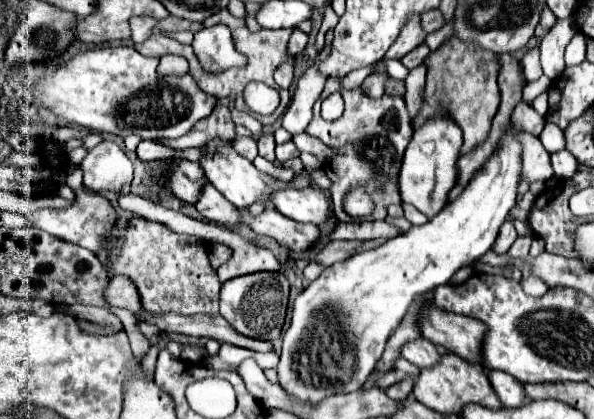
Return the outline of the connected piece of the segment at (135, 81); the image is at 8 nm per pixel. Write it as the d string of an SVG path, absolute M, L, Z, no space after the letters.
M132 46L96 48L78 52L64 66L26 66L24 82L32 84L34 102L70 124L118 136L134 132L148 140L180 138L198 120L210 116L216 98L204 94L190 74L182 78L158 78L156 68L158 58L142 56Z

